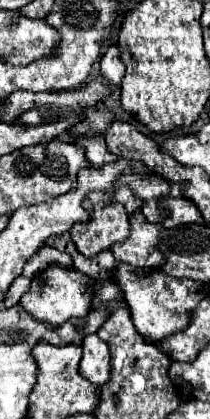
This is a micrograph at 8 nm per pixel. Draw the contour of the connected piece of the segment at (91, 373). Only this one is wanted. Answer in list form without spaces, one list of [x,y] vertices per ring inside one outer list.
[[[88,334],[82,342],[84,356],[80,360],[80,374],[92,384],[102,386],[110,378],[110,350],[96,334]]]

